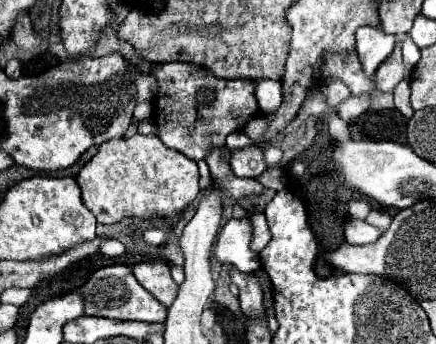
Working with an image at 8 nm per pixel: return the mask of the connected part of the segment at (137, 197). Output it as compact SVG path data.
M133 135L111 139L99 147L99 153L79 171L83 203L99 223L117 223L125 217L155 219L171 217L189 207L199 195L197 163L161 143L157 135Z

